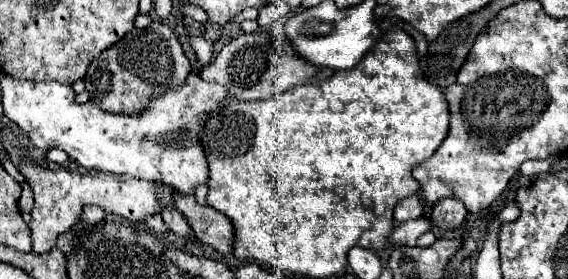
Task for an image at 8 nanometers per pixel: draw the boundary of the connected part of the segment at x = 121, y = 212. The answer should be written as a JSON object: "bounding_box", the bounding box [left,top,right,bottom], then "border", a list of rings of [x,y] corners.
{"bounding_box":[17,159,175,253],"border":[[[21,159],[17,169],[29,183],[35,195],[35,207],[31,209],[33,221],[29,223],[31,233],[33,233],[33,251],[35,253],[45,253],[51,247],[55,247],[57,235],[69,231],[81,215],[81,207],[87,203],[101,205],[105,211],[115,213],[119,217],[125,217],[129,221],[143,221],[143,217],[151,213],[161,213],[161,203],[157,201],[157,195],[163,197],[165,205],[169,209],[175,209],[173,205],[173,189],[169,185],[161,183],[151,183],[151,181],[141,181],[129,175],[113,175],[113,173],[81,173],[81,171],[69,171],[65,167],[49,169],[37,161],[27,161]]]}

